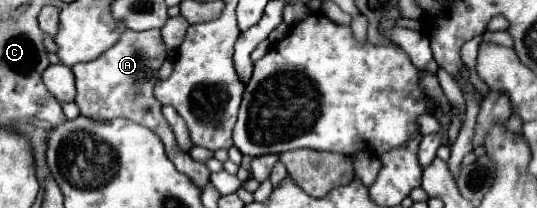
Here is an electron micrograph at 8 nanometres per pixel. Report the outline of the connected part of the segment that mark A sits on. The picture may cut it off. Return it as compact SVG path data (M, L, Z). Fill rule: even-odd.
M125 30L115 46L105 50L99 58L91 62L79 62L71 70L75 74L77 84L77 96L75 104L79 106L81 114L93 120L113 120L113 118L127 118L137 124L147 126L153 130L163 146L167 158L175 164L175 168L183 174L187 174L197 188L205 188L209 184L209 170L203 162L195 162L187 152L183 152L173 136L173 130L169 128L167 120L161 114L161 102L153 98L153 86L157 82L157 72L167 58L165 44L161 40L161 30L147 30L147 32L135 32Z

